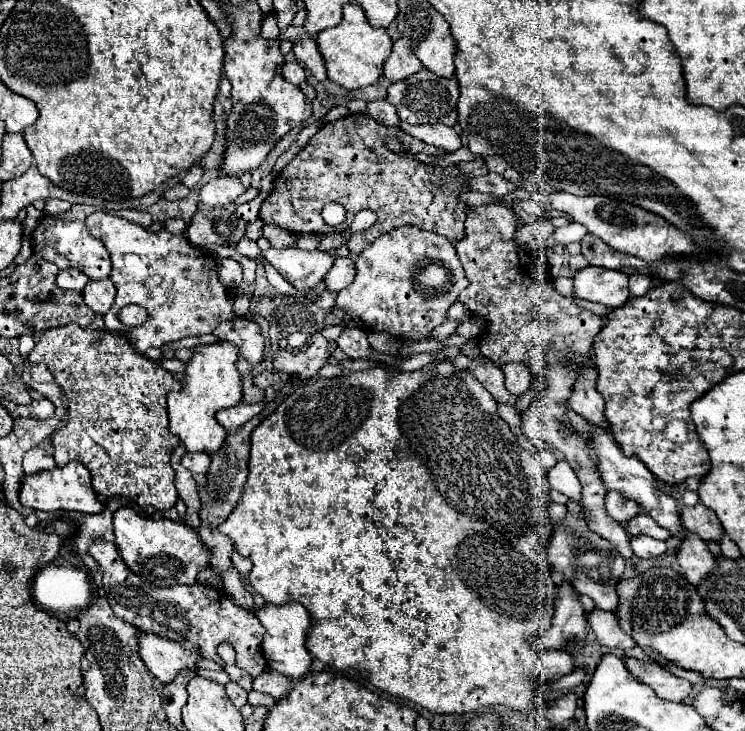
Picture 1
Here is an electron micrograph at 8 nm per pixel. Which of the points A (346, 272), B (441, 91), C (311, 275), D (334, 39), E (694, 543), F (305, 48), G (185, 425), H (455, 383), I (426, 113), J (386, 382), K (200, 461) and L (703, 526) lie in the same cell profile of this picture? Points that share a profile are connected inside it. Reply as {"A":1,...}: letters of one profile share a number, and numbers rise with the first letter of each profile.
{"A":1,"B":2,"C":3,"D":4,"E":5,"F":6,"G":7,"H":8,"I":2,"J":8,"K":9,"L":10}

